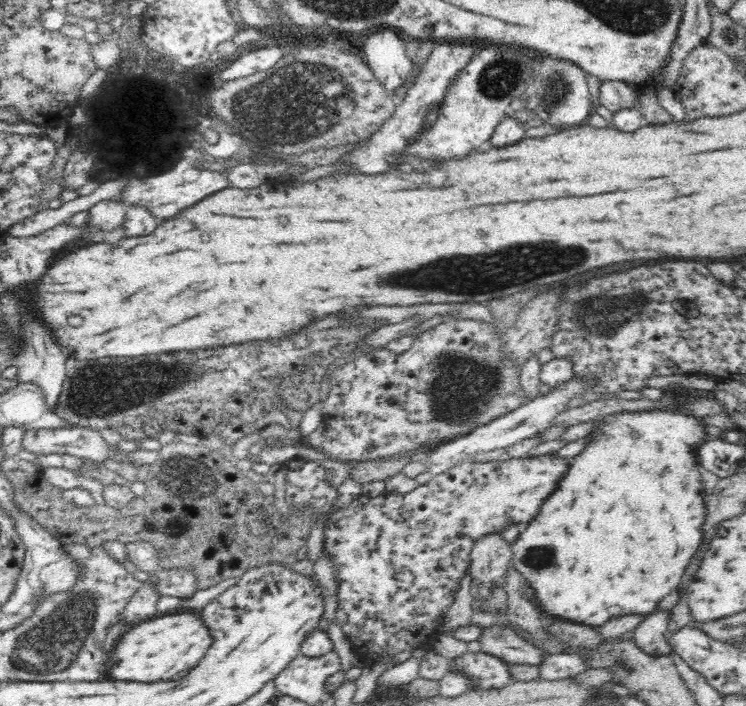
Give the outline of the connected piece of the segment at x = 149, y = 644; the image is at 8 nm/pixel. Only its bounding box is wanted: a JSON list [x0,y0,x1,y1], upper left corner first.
[108,610,212,682]

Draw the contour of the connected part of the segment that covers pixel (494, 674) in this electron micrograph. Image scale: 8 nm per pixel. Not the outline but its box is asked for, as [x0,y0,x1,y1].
[448,651,516,689]

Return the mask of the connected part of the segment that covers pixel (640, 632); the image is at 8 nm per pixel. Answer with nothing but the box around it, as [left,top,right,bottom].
[633,612,674,655]

